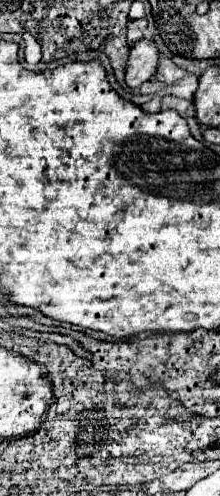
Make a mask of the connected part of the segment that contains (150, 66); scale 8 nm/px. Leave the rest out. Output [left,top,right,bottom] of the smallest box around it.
[126,40,158,88]

